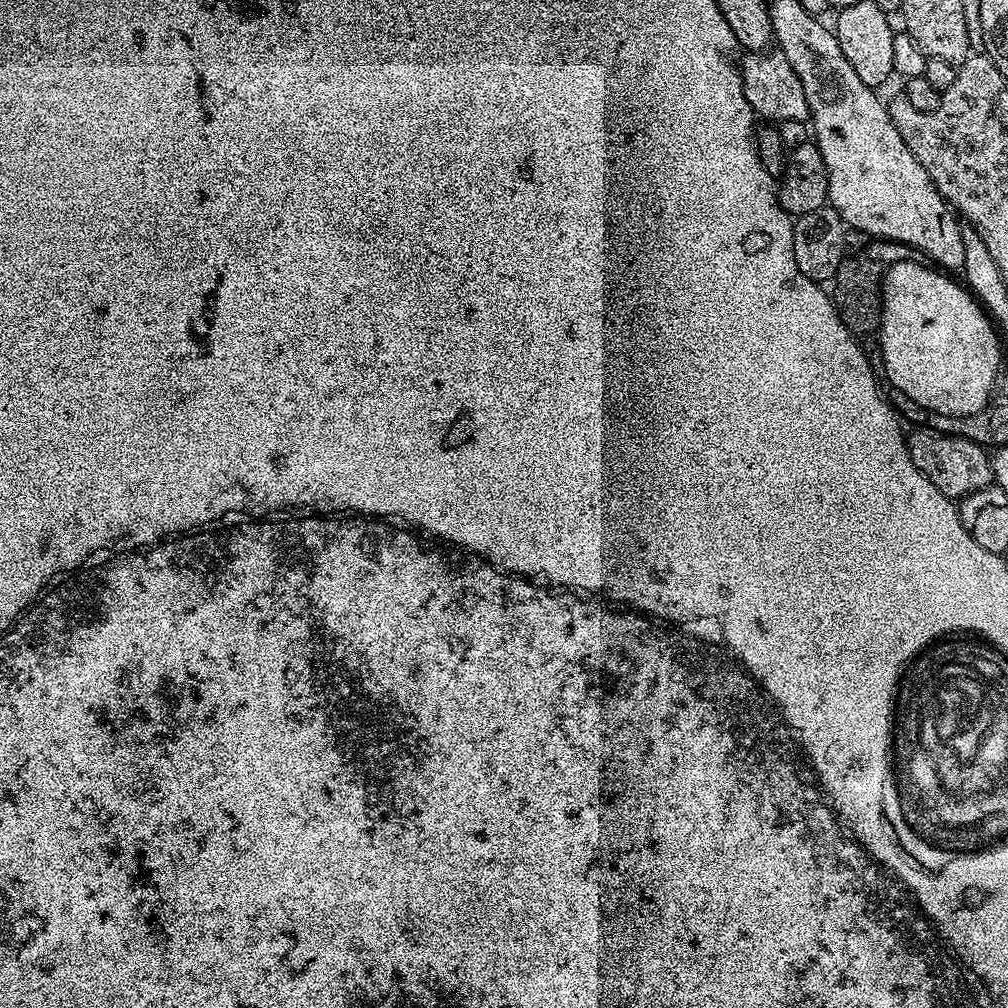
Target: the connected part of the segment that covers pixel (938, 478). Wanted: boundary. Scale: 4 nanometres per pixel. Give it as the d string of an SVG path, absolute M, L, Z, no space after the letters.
M916 426L907 433L908 449L914 466L942 494L950 498L963 498L993 483L992 461L983 444L975 444L961 436L939 432L927 426Z

